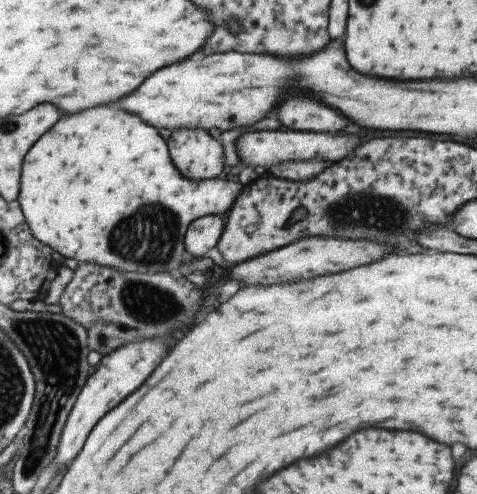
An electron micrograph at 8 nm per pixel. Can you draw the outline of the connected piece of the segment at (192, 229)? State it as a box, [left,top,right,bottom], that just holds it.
[185,216,224,258]

